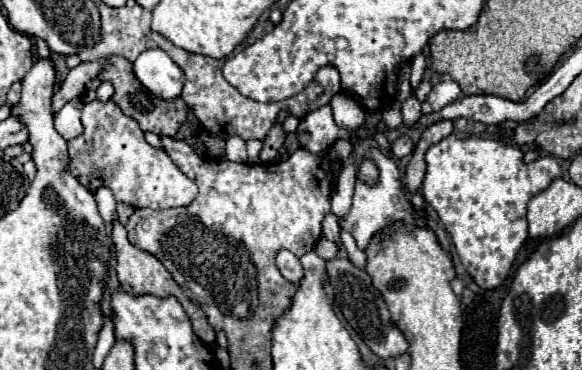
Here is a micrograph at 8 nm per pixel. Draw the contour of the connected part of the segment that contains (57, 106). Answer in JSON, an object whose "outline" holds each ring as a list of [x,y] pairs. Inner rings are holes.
{"outline":[[[93,61],[93,63],[81,63],[81,65],[77,65],[75,69],[71,69],[69,75],[65,77],[65,81],[61,83],[59,91],[57,91],[57,93],[53,95],[53,99],[51,99],[51,109],[53,109],[53,113],[61,111],[61,107],[63,107],[67,101],[71,101],[73,97],[83,95],[83,93],[87,91],[87,87],[89,87],[91,79],[97,77],[97,73],[99,73],[99,69],[101,69],[103,65],[105,65],[105,61]]]}

